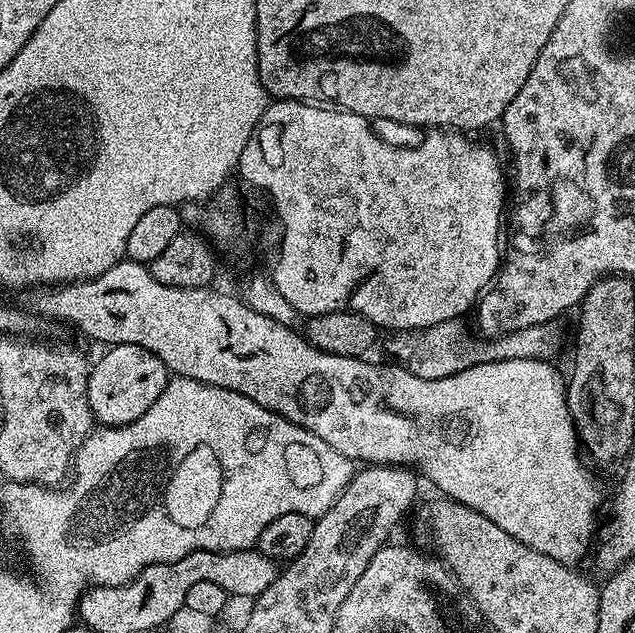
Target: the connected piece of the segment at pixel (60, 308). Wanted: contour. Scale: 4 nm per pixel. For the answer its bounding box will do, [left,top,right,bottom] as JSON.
[29,258,596,566]

